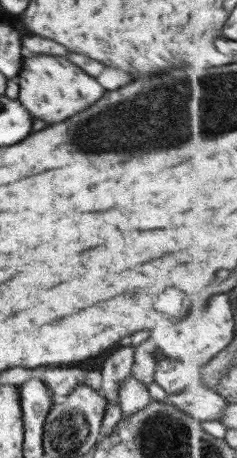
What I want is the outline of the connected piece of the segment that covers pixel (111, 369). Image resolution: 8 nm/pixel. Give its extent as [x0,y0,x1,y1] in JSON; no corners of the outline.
[102,343,135,405]

